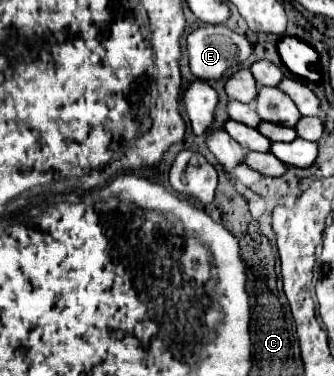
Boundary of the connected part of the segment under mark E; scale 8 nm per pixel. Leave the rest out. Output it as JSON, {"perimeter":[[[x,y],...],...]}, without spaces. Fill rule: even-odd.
{"perimeter":[[[206,25],[206,27],[198,27],[194,33],[190,33],[186,37],[186,47],[188,47],[188,59],[190,59],[190,71],[196,79],[202,81],[218,81],[222,79],[222,75],[238,65],[242,65],[244,61],[248,61],[248,57],[252,55],[252,45],[244,35],[238,35],[234,31],[230,31],[226,25]]]}

